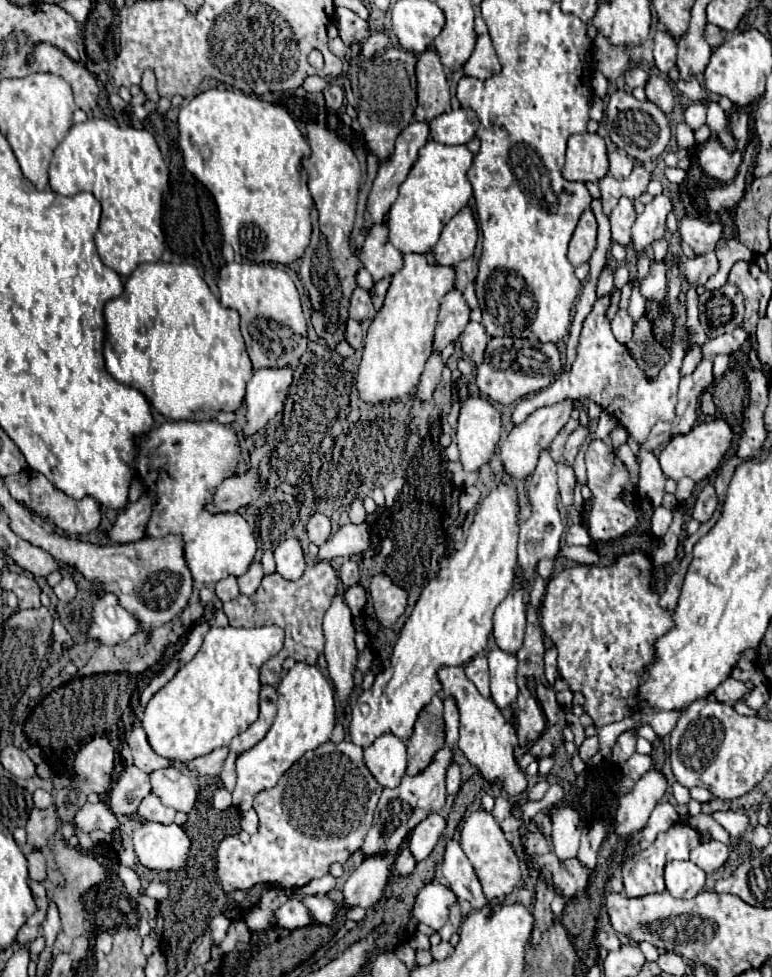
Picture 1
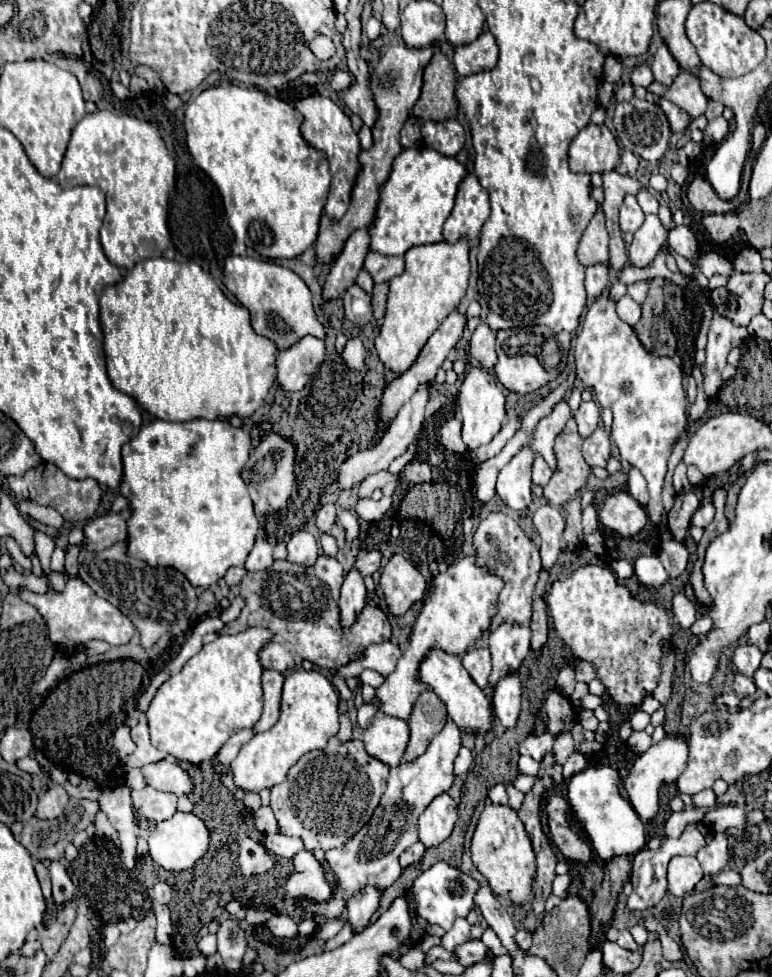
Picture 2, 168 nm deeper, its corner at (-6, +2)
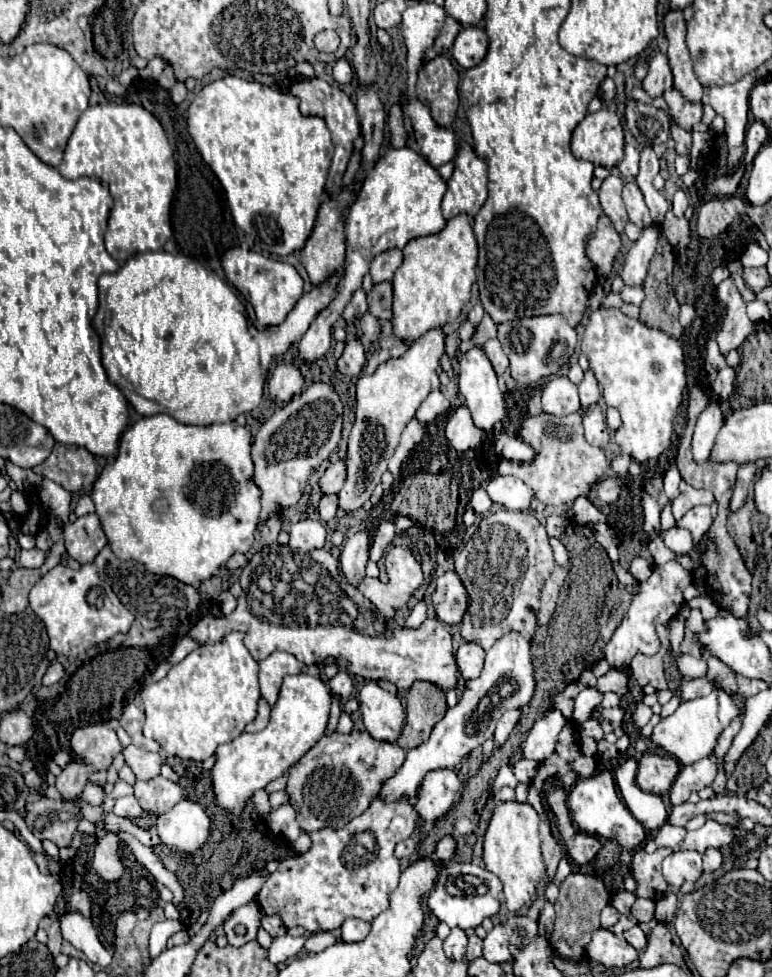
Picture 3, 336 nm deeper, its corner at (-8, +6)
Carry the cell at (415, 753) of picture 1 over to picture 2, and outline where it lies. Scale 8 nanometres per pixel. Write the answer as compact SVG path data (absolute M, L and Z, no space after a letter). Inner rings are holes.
M431 689L423 691L407 721L407 725L411 729L411 739L409 739L403 759L411 761L411 759L417 759L419 755L423 755L423 751L427 751L431 739L443 729L445 721L447 721L445 703Z

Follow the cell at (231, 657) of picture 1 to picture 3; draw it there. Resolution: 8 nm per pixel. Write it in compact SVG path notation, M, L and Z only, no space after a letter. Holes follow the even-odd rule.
M229 633L221 643L197 647L181 663L173 665L161 681L149 685L141 693L143 709L147 715L143 727L145 737L153 737L169 755L191 761L205 761L215 753L217 745L229 743L243 733L245 725L255 719L257 699L261 697L257 683L257 661L243 645L243 637L243 633Z

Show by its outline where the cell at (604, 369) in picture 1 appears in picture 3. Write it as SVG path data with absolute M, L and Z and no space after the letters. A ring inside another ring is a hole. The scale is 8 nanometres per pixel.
M601 307L589 313L589 319L581 335L581 351L587 355L589 365L595 371L599 385L603 387L603 399L607 407L615 407L621 413L623 425L615 433L615 443L619 445L619 449L641 463L657 461L659 455L663 455L673 443L673 421L677 417L687 385L681 339L673 339L671 335L665 335L665 331L661 329L647 327L645 323L623 315L619 309Z

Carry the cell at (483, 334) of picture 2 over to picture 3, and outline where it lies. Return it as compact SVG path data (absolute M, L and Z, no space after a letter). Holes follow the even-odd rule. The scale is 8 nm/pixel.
M489 339L489 341L483 345L483 351L487 353L489 361L493 363L497 377L503 377L503 373L509 369L509 359L507 359L507 355L503 353L501 343L499 343L497 339Z

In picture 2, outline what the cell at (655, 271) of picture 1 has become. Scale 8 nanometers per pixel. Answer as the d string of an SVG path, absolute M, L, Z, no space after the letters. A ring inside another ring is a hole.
M651 279L637 281L637 283L629 285L629 287L627 287L627 291L629 291L629 295L631 295L637 303L643 303L643 299L647 297L647 287L649 287L649 283L651 283Z

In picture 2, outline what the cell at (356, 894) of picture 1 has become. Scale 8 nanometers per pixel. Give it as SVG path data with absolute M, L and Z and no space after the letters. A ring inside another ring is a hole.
M365 887L363 891L355 893L349 901L347 901L347 915L349 915L349 923L353 925L353 931L359 933L367 927L371 915L377 911L379 901L381 901L381 891L377 887Z

